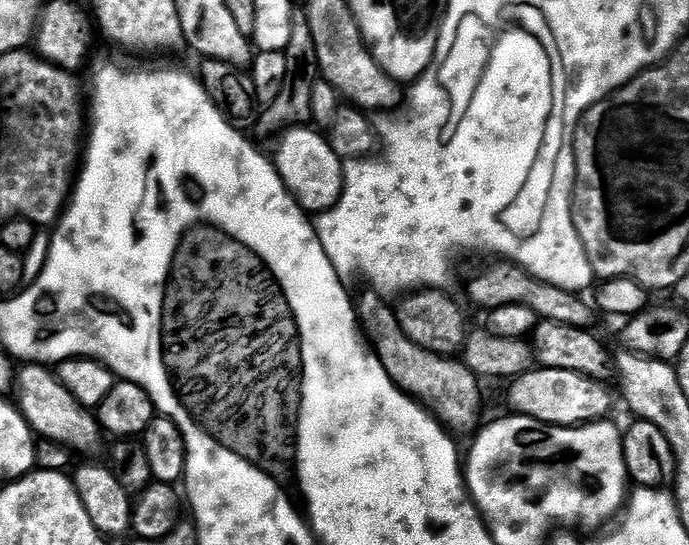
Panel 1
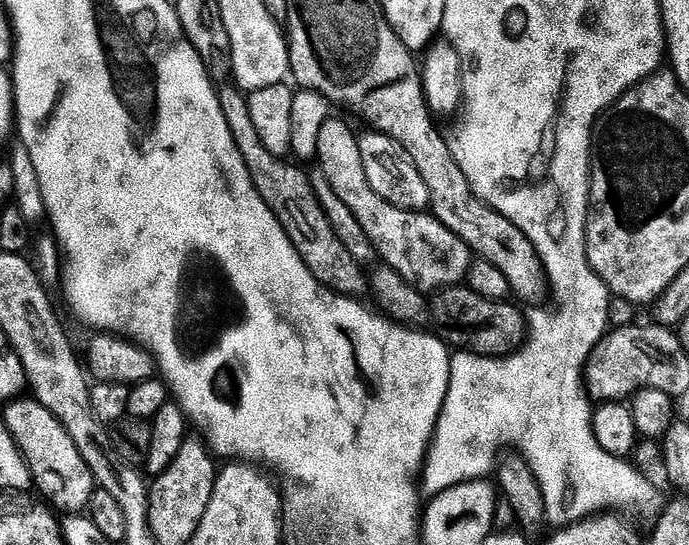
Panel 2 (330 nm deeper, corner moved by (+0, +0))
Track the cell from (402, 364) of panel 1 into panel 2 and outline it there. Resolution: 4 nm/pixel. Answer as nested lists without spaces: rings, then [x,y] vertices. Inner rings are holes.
[[[235,86],[221,87],[218,92],[222,114],[230,126],[230,134],[250,170],[250,178],[258,190],[258,194],[270,206],[270,210],[284,227],[284,233],[298,250],[302,262],[314,274],[314,278],[327,288],[339,290],[344,294],[360,294],[365,291],[366,272],[360,269],[361,261],[334,234],[334,226],[330,226],[330,218],[326,218],[326,210],[318,202],[314,194],[311,175],[307,171],[287,164],[287,159],[270,154],[266,146],[262,146],[262,138],[258,138],[258,130],[254,130],[254,118],[250,118],[248,96]]]

